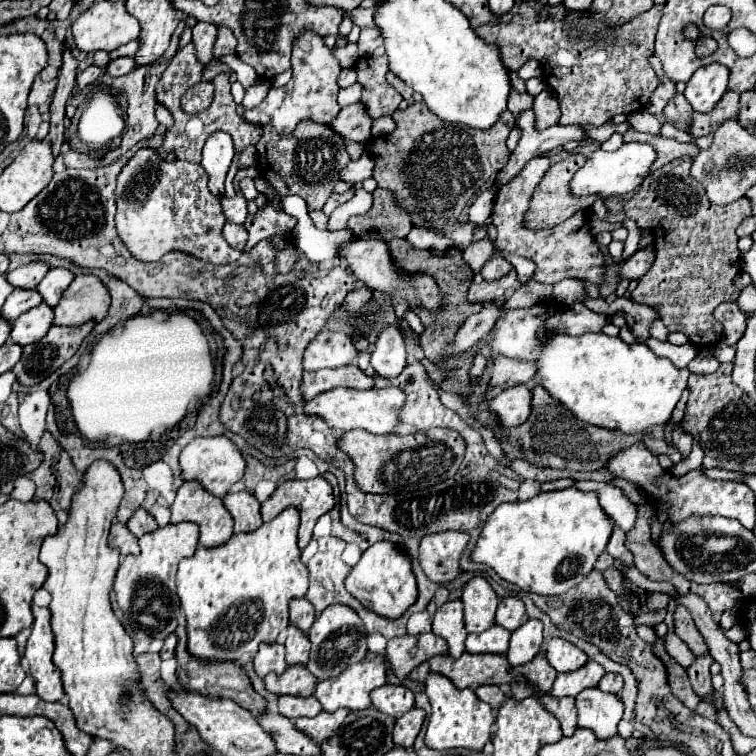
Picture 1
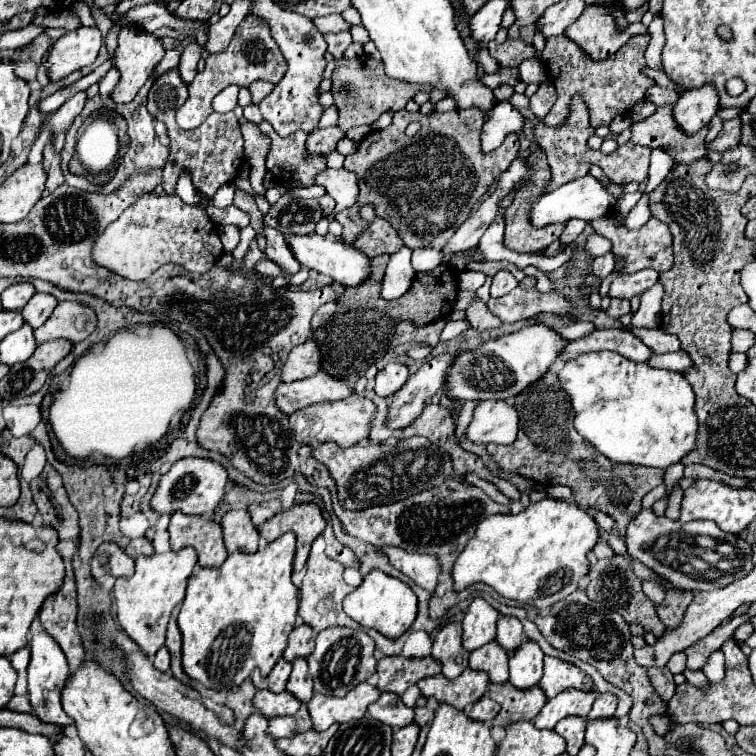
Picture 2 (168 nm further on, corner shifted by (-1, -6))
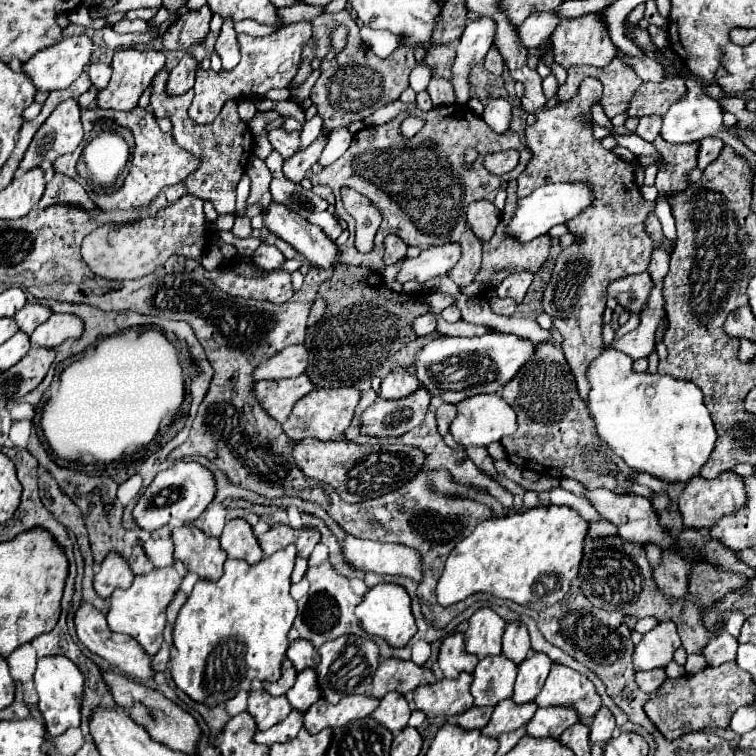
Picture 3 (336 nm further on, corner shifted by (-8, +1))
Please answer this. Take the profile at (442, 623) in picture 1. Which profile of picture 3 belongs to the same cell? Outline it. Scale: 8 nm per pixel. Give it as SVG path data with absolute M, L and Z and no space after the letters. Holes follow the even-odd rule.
M451 634L443 640L437 662L439 662L439 668L445 678L457 678L461 672L473 674L475 664L479 660L475 660L475 656L467 654L463 634Z

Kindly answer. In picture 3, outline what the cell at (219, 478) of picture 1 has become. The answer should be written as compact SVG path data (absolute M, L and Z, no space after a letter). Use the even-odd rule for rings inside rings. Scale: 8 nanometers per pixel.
M177 462L173 468L159 472L153 478L153 482L145 488L145 492L139 496L133 508L133 520L139 528L149 532L169 524L171 518L189 522L205 512L213 496L215 496L215 480L207 468L203 468L197 462Z

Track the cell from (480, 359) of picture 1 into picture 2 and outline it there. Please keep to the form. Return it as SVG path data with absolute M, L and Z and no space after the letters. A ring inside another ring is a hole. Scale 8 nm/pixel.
M453 400L461 405L461 411L456 422L455 439L460 441L460 437L465 433L469 423L471 422L474 410L478 405L478 400Z

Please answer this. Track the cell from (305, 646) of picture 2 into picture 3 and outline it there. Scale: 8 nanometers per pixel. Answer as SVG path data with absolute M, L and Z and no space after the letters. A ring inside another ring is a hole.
M297 640L295 644L291 644L287 650L287 658L291 660L291 664L297 672L317 666L317 650L307 640Z

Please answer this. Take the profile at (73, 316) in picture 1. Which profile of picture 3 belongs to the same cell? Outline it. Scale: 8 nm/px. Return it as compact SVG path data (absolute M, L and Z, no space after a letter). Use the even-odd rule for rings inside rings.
M53 314L47 322L43 322L31 336L31 346L41 348L59 348L63 340L79 338L83 334L83 322L81 318L73 314Z

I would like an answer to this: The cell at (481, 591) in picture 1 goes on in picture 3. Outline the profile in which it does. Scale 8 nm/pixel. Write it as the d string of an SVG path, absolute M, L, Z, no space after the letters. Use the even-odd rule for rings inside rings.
M481 608L469 618L469 628L465 632L465 646L469 654L475 654L479 660L487 656L497 656L501 652L501 636L505 630L505 622L491 610L491 608Z

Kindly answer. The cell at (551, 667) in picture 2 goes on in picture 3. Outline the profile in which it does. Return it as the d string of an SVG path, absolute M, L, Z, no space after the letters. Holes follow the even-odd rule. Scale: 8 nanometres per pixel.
M553 664L543 690L535 698L535 704L539 708L547 706L575 708L575 712L579 714L579 722L591 726L595 712L599 712L601 708L601 698L595 692L595 686L583 674L561 664Z

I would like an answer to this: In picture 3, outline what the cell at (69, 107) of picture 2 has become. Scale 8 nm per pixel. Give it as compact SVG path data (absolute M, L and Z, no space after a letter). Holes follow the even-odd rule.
M75 100L61 102L43 126L33 136L19 170L27 172L31 168L43 168L55 162L63 154L71 154L83 140L83 128L79 120L79 106Z

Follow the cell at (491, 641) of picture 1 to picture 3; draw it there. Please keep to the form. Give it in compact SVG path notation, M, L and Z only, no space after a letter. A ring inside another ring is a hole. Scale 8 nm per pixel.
M503 654L479 660L471 684L471 696L475 698L473 704L495 706L501 700L511 698L515 676L517 676L517 666Z

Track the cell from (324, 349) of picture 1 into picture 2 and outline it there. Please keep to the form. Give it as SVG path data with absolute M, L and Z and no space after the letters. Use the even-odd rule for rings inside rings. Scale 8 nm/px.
M310 339L290 351L288 361L282 369L282 381L290 383L290 381L306 379L306 377L312 377L320 371L322 371L320 347L316 347L316 341Z

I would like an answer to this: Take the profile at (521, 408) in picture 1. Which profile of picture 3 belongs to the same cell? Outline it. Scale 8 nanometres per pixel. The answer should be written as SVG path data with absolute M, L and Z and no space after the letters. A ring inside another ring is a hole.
M479 394L457 404L457 416L453 418L449 432L461 446L489 446L517 430L517 416L513 408L499 394Z

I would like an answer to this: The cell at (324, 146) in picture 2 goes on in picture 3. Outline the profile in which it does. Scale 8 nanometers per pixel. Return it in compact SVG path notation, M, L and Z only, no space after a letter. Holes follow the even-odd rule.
M317 138L307 150L297 152L297 154L291 156L289 160L285 160L285 164L283 164L283 174L287 176L287 180L299 184L299 182L305 178L305 174L311 170L311 166L319 160L323 146L325 146L325 138Z

